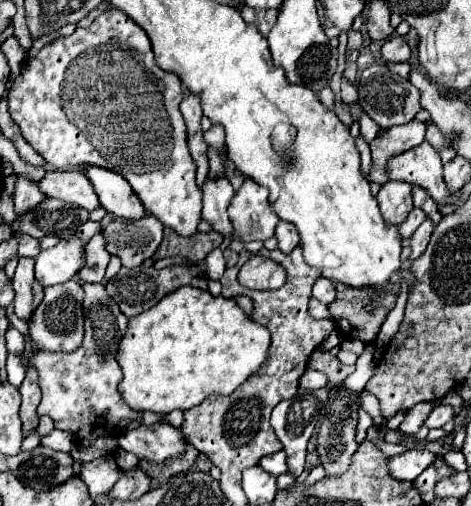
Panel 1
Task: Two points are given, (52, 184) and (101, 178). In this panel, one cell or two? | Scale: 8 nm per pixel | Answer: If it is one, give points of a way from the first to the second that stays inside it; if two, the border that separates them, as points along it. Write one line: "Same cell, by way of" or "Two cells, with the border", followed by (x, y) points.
Two cells, with the border (83, 170), (95, 188), (100, 206)

